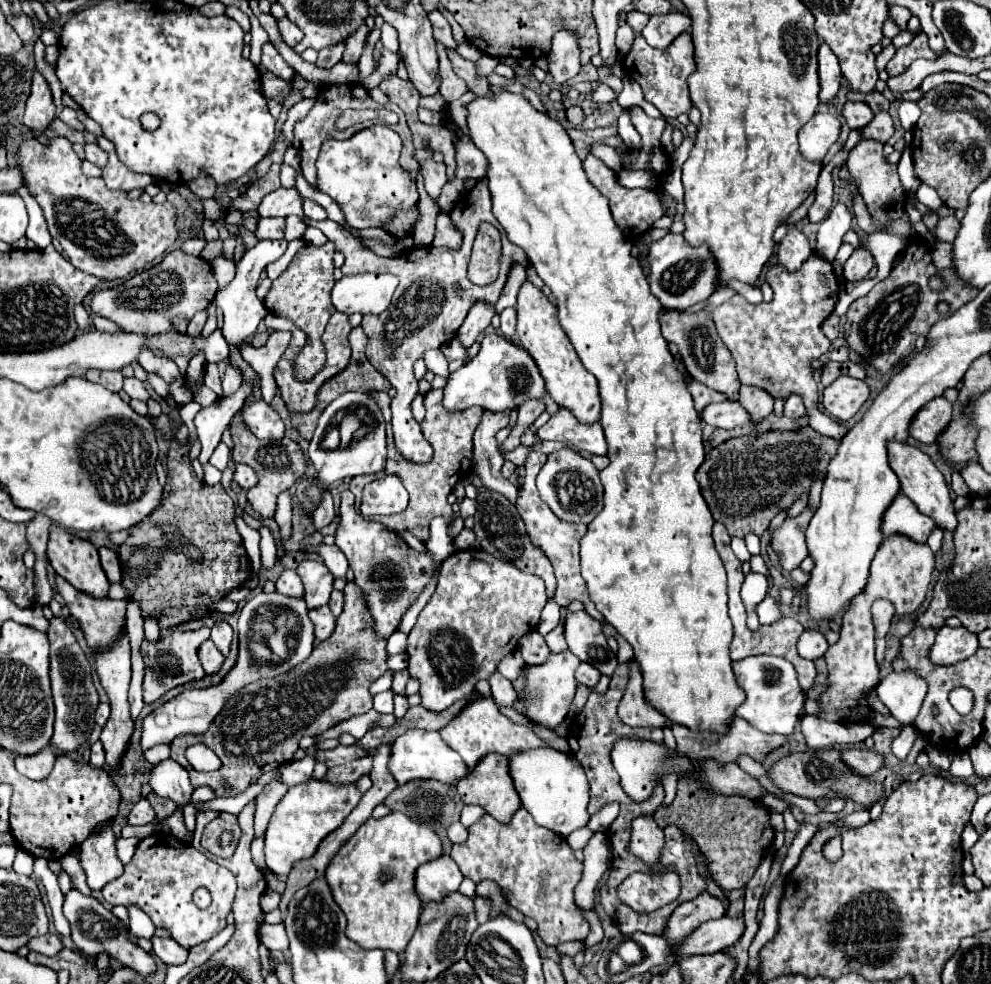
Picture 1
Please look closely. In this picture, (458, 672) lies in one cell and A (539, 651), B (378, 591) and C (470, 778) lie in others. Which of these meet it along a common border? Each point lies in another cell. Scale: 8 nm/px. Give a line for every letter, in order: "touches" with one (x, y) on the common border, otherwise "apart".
A: touches (524, 635)
B: touches (440, 572)
C: apart

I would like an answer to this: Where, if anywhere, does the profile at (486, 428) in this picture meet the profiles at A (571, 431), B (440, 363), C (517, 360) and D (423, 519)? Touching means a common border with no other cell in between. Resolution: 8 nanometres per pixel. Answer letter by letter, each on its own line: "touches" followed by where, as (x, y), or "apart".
A: apart
B: apart
C: touches (495, 412)
D: touches (472, 442)

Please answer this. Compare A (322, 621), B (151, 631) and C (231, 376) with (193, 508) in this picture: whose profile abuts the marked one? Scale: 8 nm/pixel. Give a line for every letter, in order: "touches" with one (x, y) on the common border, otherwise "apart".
A: apart
B: touches (158, 618)
C: apart

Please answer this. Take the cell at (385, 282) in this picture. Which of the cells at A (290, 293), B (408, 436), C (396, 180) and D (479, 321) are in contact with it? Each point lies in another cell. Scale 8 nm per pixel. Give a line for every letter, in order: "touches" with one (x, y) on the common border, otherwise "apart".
A: touches (331, 297)
B: touches (379, 272)
C: apart
D: apart

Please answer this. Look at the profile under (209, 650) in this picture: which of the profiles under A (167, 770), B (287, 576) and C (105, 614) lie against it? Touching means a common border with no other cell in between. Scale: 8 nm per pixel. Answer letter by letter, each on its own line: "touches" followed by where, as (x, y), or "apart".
A: apart
B: apart
C: apart

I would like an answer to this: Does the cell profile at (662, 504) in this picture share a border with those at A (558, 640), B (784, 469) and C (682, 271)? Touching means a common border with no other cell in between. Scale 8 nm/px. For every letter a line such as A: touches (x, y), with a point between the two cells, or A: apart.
A: apart
B: touches (701, 491)
C: touches (652, 292)

